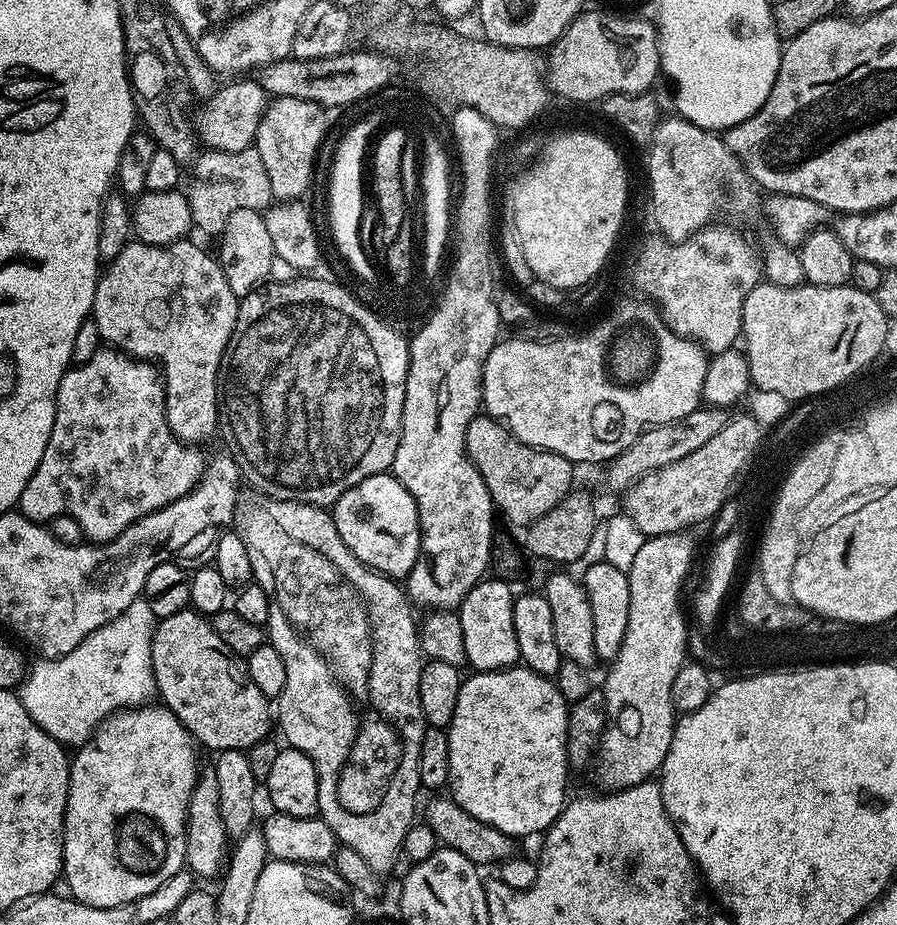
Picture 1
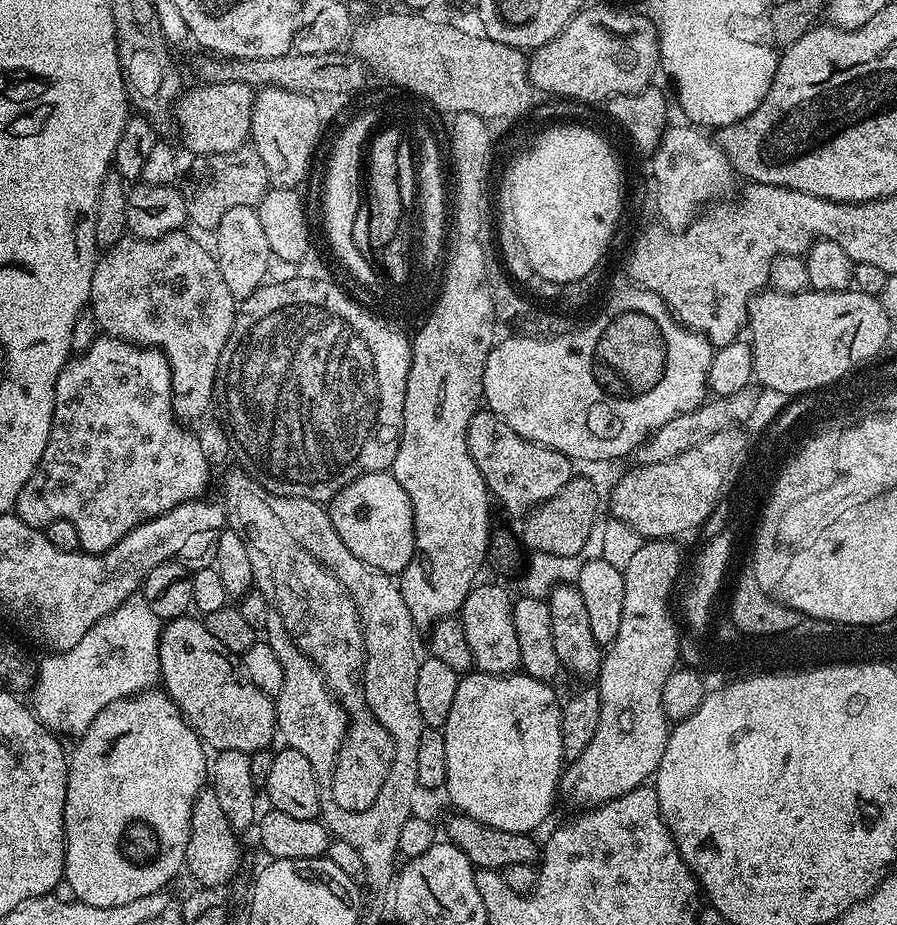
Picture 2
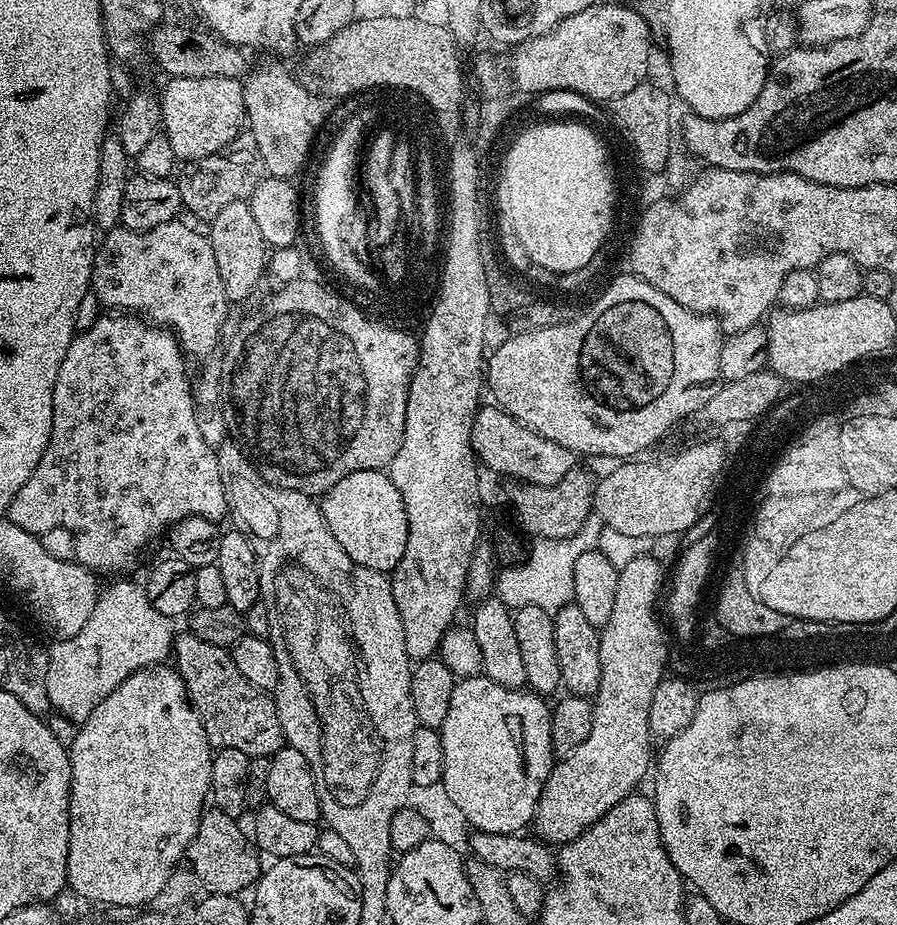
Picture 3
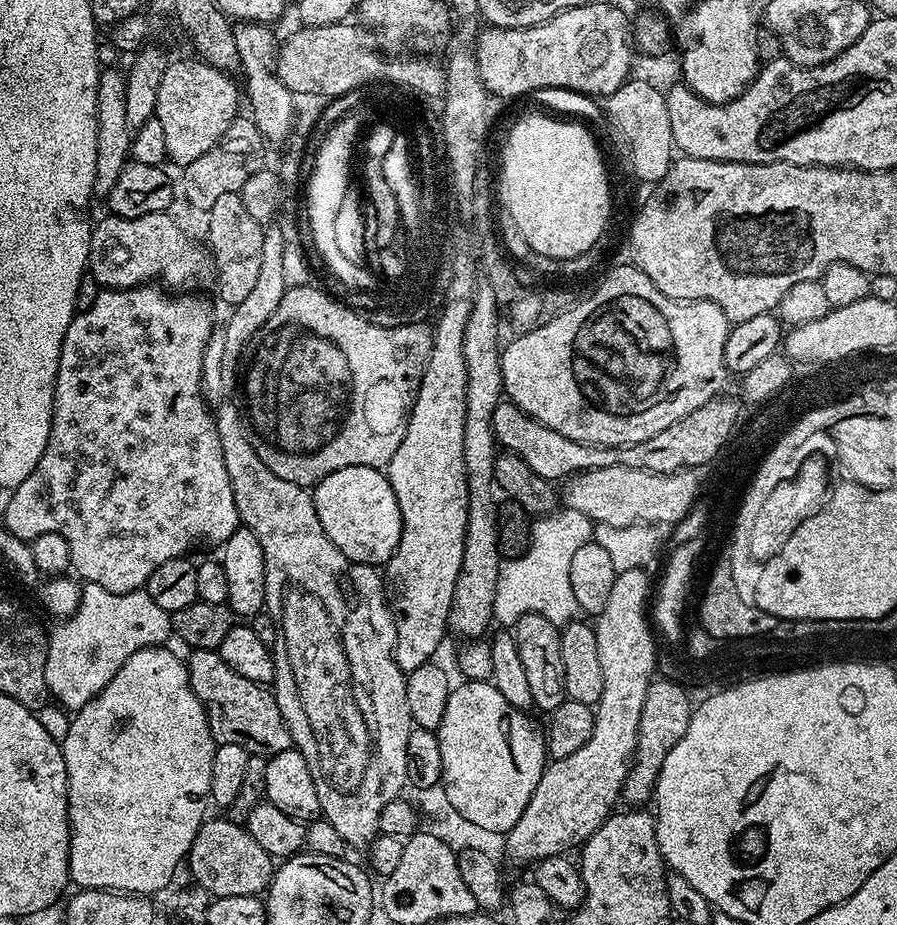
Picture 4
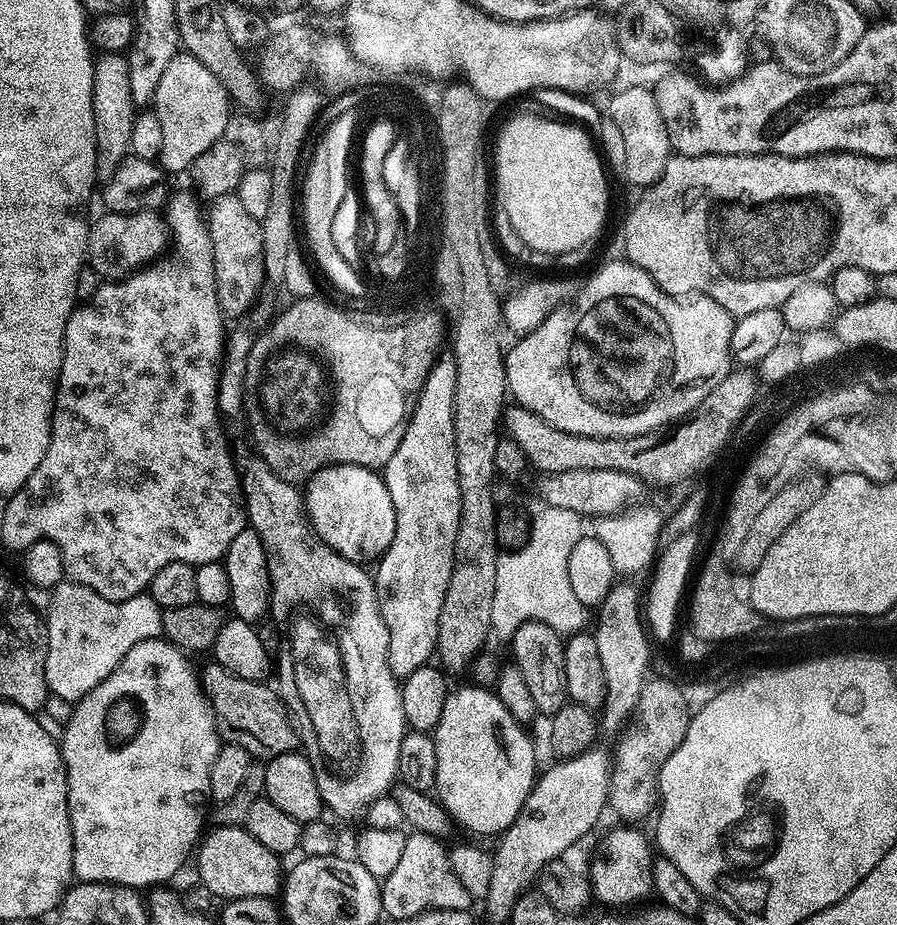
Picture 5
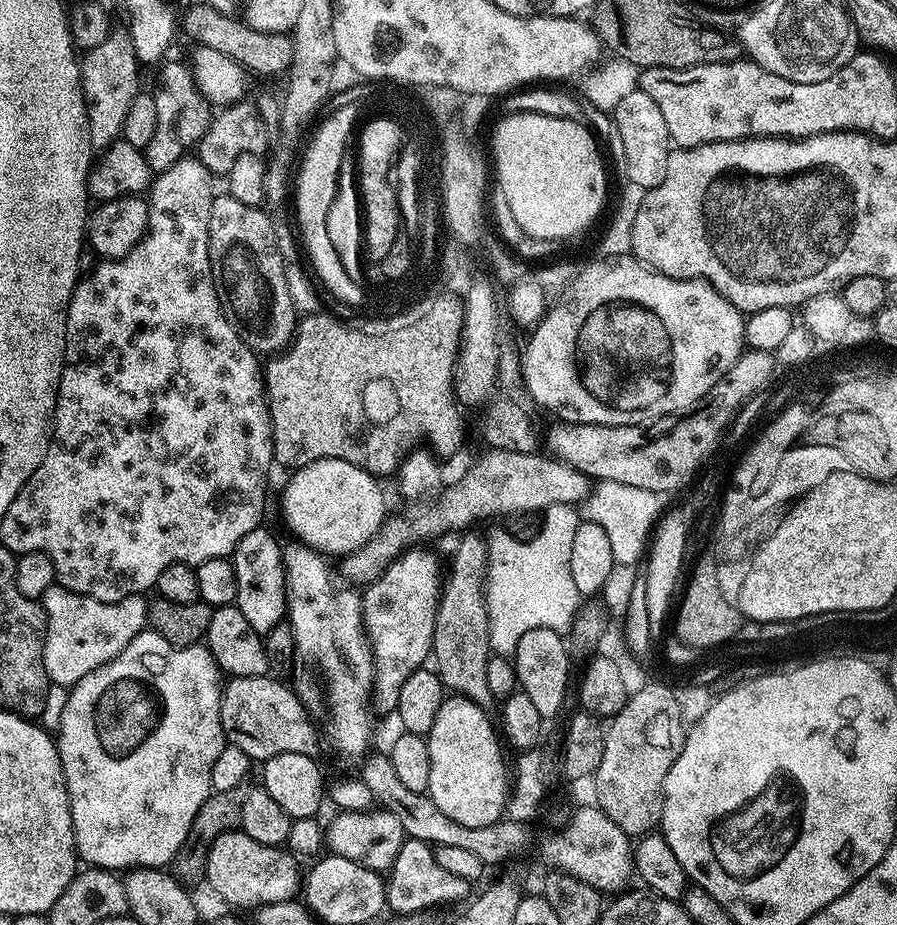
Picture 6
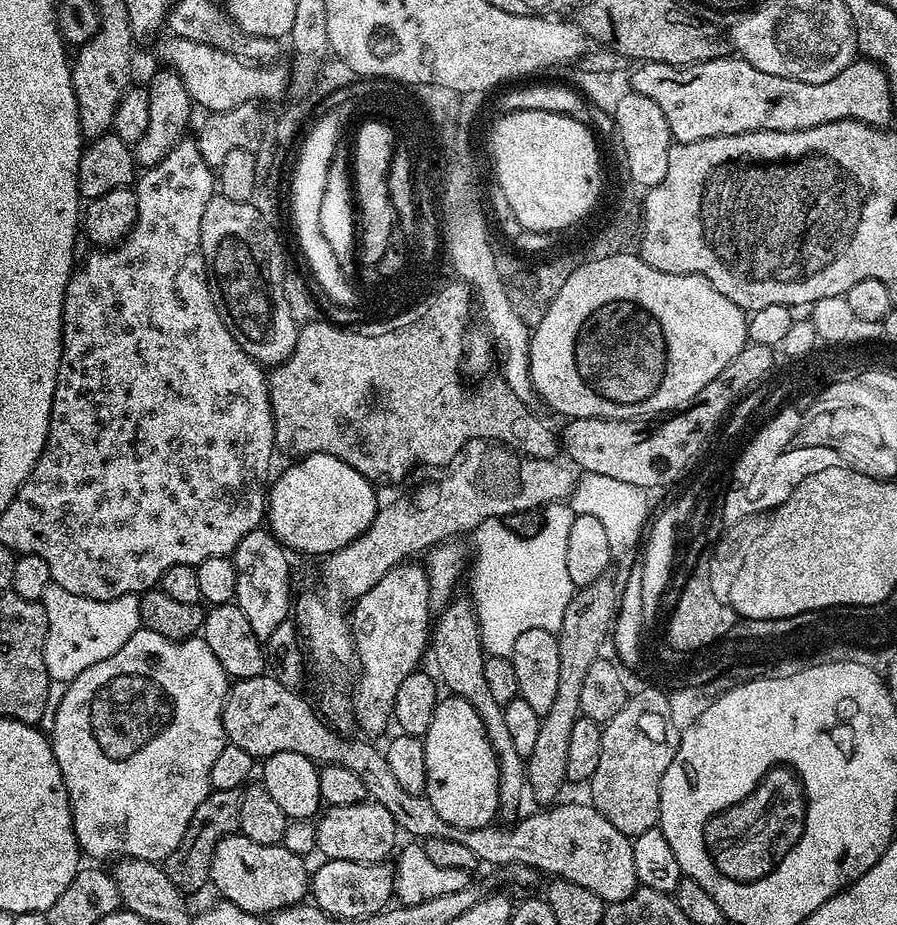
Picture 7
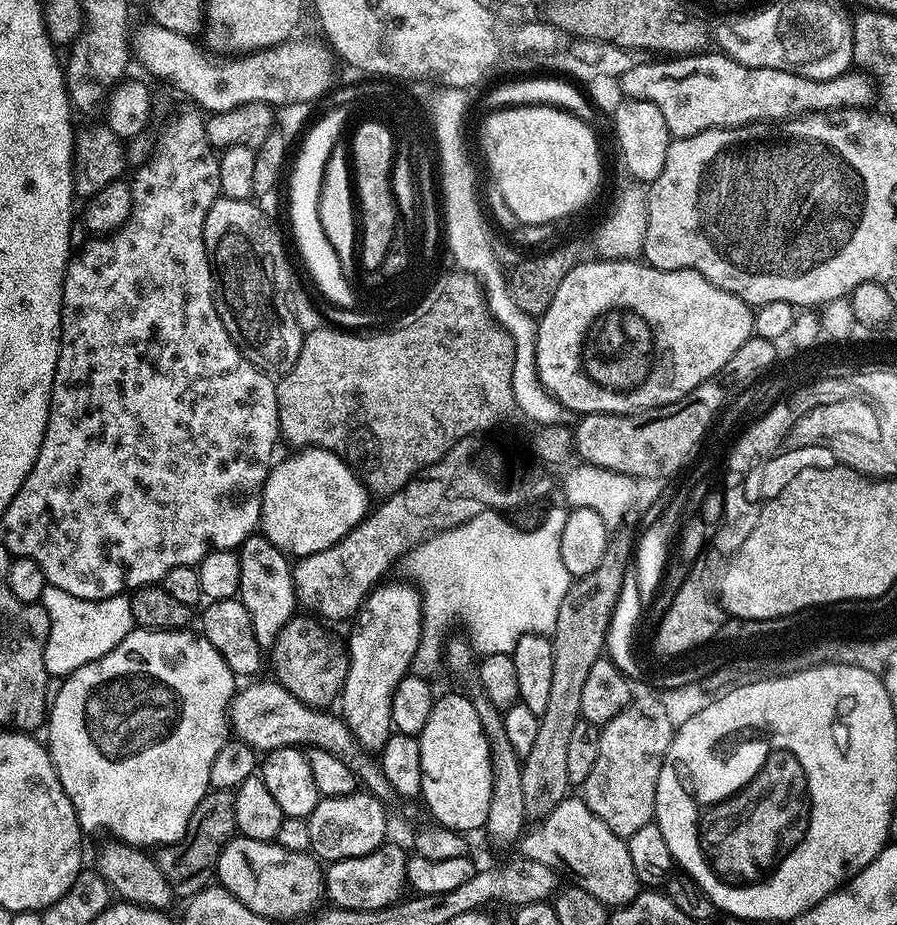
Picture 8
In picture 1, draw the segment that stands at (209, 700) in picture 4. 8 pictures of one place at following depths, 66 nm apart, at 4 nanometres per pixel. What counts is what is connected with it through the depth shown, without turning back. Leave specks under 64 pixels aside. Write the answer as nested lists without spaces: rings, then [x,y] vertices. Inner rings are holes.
[[[195,610],[170,614],[170,618],[159,621],[152,631],[152,669],[156,679],[156,691],[163,707],[169,708],[182,722],[189,736],[197,745],[205,744],[216,752],[231,748],[247,750],[269,735],[268,705],[270,700],[258,690],[251,680],[247,663],[236,656],[218,638],[211,623]]]

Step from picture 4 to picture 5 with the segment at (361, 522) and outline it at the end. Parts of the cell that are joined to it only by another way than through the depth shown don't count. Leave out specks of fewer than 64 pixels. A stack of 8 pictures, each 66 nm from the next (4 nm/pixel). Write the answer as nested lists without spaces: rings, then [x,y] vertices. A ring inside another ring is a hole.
[[[330,464],[327,468],[318,470],[313,476],[309,476],[306,481],[306,487],[304,488],[303,502],[304,510],[308,518],[309,524],[312,526],[313,532],[319,536],[322,542],[326,542],[326,546],[330,546],[338,554],[342,554],[342,558],[345,562],[351,562],[352,564],[363,564],[367,565],[368,560],[371,562],[379,561],[380,557],[383,556],[384,552],[392,544],[392,539],[394,538],[394,530],[396,529],[396,511],[394,510],[394,502],[390,502],[390,494],[386,490],[384,485],[384,477],[379,471],[373,470],[371,468],[363,468],[362,466],[354,466],[353,464]]]

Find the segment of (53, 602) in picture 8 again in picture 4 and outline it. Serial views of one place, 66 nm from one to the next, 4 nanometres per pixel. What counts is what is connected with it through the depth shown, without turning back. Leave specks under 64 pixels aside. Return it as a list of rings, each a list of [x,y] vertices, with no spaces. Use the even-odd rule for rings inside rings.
[[[85,583],[80,590],[80,603],[76,611],[56,629],[51,629],[48,637],[48,657],[46,658],[46,686],[49,693],[60,704],[65,704],[71,710],[78,710],[86,706],[96,695],[101,692],[122,670],[122,666],[134,654],[143,648],[155,648],[157,646],[167,645],[170,637],[173,635],[172,617],[169,612],[162,610],[154,598],[146,590],[137,590],[134,592],[111,592],[102,590],[102,586],[97,584]]]

